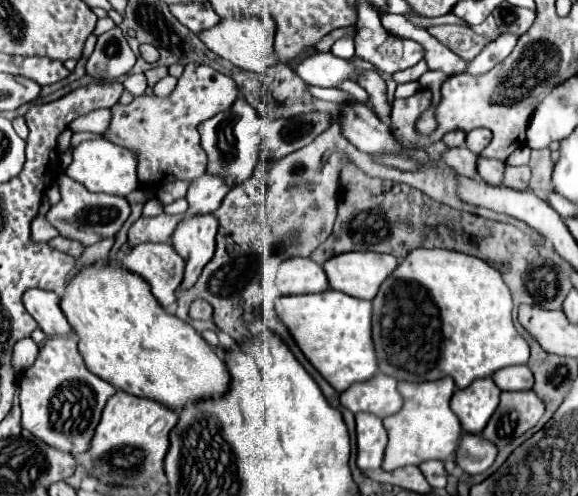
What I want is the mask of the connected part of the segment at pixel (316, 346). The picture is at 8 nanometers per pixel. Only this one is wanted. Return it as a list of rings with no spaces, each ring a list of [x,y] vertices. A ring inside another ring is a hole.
[[[327,289],[317,295],[279,297],[275,311],[289,327],[305,357],[335,391],[341,393],[353,383],[367,381],[377,373],[379,365],[375,363],[375,347],[371,343],[371,301]]]

